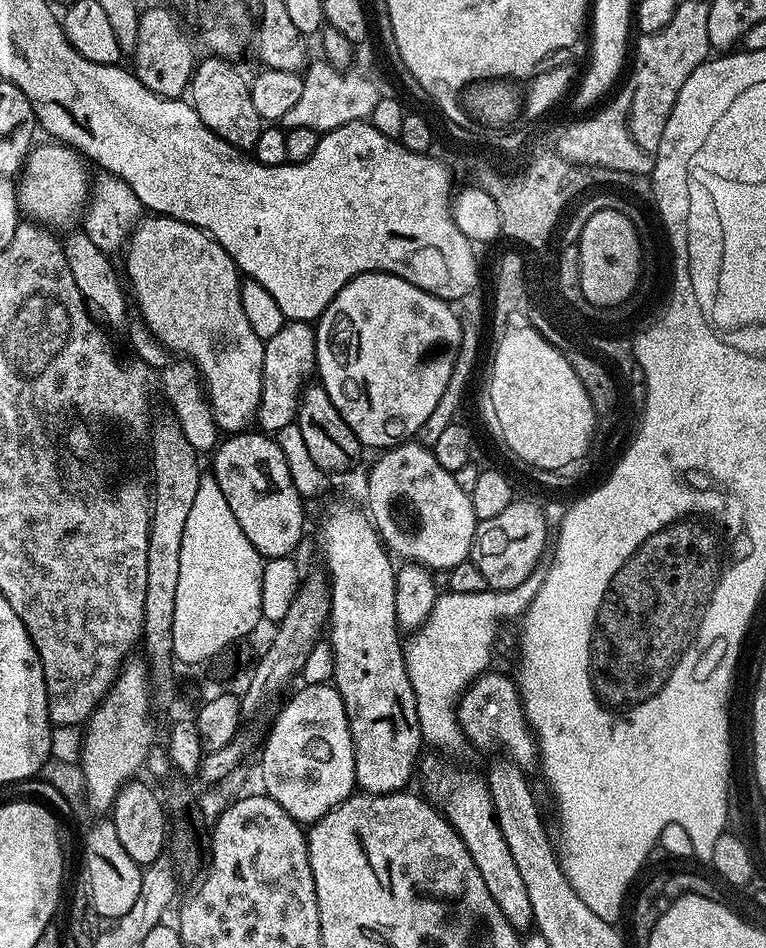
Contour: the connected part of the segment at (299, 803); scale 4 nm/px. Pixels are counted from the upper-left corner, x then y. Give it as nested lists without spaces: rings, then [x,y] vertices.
[[[331,683],[328,684],[308,684],[305,688],[300,688],[288,701],[284,704],[284,709],[276,716],[276,721],[272,724],[272,729],[268,732],[268,741],[264,744],[264,753],[260,756],[260,780],[264,783],[263,791],[271,796],[274,802],[278,802],[278,806],[282,806],[282,810],[286,810],[286,814],[290,814],[295,820],[300,821],[301,825],[311,826],[316,821],[328,813],[331,808],[336,808],[340,803],[349,796],[353,795],[356,788],[356,771],[354,770],[354,742],[350,734],[350,726],[348,725],[348,715],[346,714],[346,706],[342,702],[340,692]]]

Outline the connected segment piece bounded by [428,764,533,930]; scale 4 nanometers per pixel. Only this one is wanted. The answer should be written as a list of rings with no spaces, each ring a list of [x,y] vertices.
[[[440,764],[429,770],[428,780],[436,784],[432,788],[431,799],[439,805],[444,819],[462,838],[466,850],[470,850],[470,858],[474,858],[474,866],[478,866],[482,882],[486,882],[486,890],[490,890],[490,898],[494,898],[494,902],[498,902],[498,910],[506,914],[506,922],[510,922],[510,926],[517,930],[531,929],[533,923],[530,897],[526,895],[526,885],[518,874],[518,866],[510,854],[510,846],[506,846],[506,838],[502,838],[487,779],[481,773],[479,776],[478,773],[467,772],[464,768],[447,768]]]

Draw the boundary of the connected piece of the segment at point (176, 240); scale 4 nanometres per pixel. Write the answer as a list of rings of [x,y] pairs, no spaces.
[[[155,214],[149,215],[147,219],[137,225],[135,232],[127,241],[127,252],[128,276],[132,279],[132,290],[130,286],[130,292],[132,296],[133,294],[136,295],[136,304],[140,307],[138,312],[144,323],[147,324],[147,328],[170,353],[187,354],[194,361],[196,367],[202,373],[202,384],[206,389],[206,397],[211,405],[213,418],[216,420],[219,431],[224,434],[245,431],[251,425],[248,423],[253,423],[256,420],[256,412],[260,409],[260,391],[264,380],[264,341],[258,338],[258,334],[254,334],[254,330],[246,318],[246,310],[242,310],[242,298],[240,297],[242,273],[232,261],[232,256],[203,228],[196,228],[192,224],[174,219],[173,216],[157,216]]]

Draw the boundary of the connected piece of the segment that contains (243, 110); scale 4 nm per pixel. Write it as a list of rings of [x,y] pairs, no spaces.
[[[217,56],[206,58],[197,63],[189,84],[188,94],[193,108],[207,128],[228,145],[240,151],[255,149],[264,121],[254,107],[249,81],[244,80],[229,59]]]

